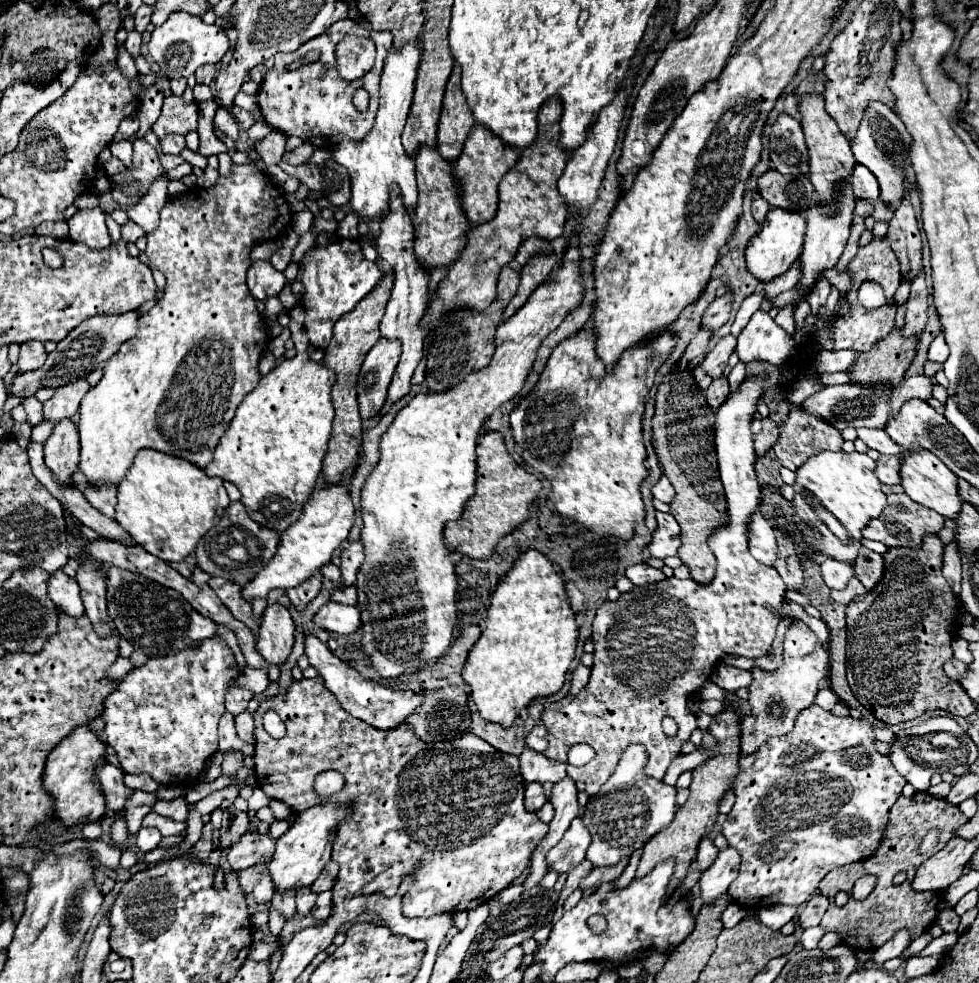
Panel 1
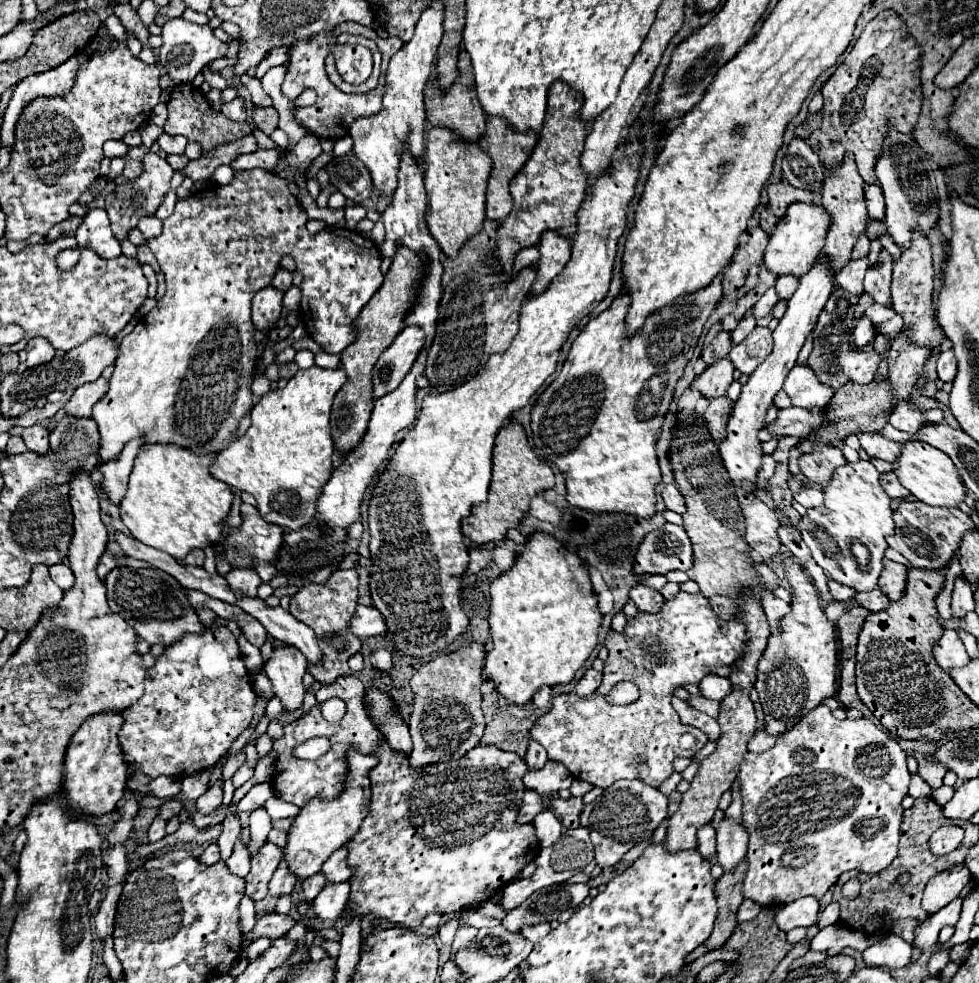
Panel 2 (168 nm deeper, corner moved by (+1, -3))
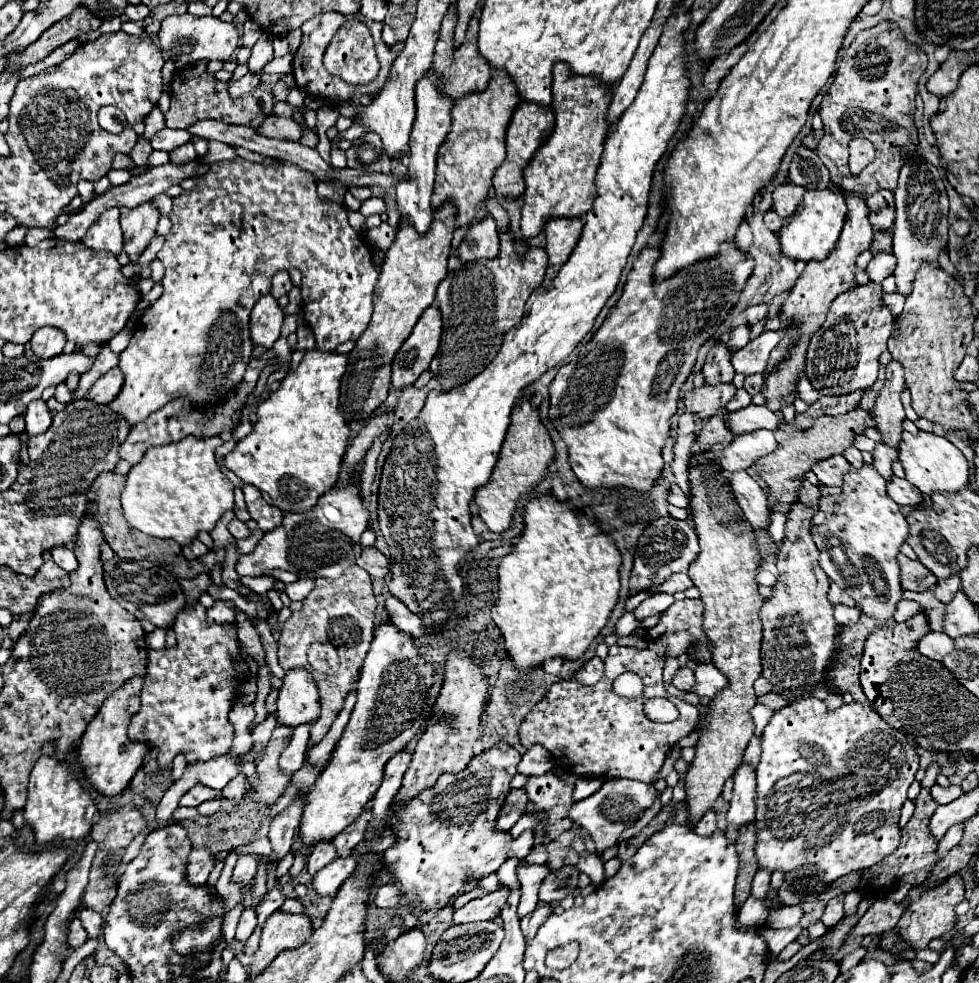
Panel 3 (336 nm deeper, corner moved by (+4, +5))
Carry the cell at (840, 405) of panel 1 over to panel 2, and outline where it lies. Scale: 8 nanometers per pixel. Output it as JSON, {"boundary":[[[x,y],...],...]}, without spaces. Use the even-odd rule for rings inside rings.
{"boundary":[[[788,407],[780,409],[778,417],[766,425],[766,429],[772,435],[794,435],[794,437],[806,437],[814,433],[822,425],[822,411],[820,409],[800,409],[800,407]]]}

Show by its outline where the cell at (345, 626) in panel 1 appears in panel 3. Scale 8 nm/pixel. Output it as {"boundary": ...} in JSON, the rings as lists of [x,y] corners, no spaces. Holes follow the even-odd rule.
{"boundary":[[[389,597],[389,599],[385,601],[385,613],[387,613],[389,621],[391,621],[397,629],[401,629],[401,631],[405,631],[405,633],[409,633],[409,635],[413,635],[413,637],[425,635],[425,627],[423,627],[423,623],[419,621],[419,617],[413,615],[413,613],[411,613],[401,601],[397,601],[395,597]]]}

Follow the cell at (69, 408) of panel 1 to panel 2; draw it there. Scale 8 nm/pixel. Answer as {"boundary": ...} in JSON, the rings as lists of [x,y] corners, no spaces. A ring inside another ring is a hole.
{"boundary":[[[100,377],[94,383],[86,383],[76,389],[64,411],[74,417],[90,417],[92,407],[106,395],[106,391],[108,391],[108,381],[104,377]]]}

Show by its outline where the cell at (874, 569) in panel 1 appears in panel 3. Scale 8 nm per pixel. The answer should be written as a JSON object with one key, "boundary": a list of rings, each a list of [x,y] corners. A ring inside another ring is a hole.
{"boundary":[[[899,555],[897,561],[899,561],[899,569],[901,569],[903,589],[927,591],[927,589],[935,587],[937,577],[927,567],[923,567],[919,561],[913,561],[913,559],[905,557],[905,555]]]}

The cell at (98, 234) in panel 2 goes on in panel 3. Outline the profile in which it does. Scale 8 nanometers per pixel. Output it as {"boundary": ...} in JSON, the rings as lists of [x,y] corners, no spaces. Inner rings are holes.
{"boundary":[[[107,209],[85,233],[83,243],[95,251],[111,251],[119,255],[123,251],[123,237],[119,227],[119,209]]]}

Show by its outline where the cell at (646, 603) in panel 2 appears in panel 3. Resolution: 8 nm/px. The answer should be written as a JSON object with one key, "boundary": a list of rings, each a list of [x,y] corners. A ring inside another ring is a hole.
{"boundary":[[[653,593],[653,595],[649,595],[643,603],[639,603],[633,613],[635,613],[637,619],[645,619],[645,617],[649,617],[649,615],[657,615],[657,613],[665,611],[673,601],[675,601],[675,599],[673,599],[673,595],[669,595],[669,593]]]}

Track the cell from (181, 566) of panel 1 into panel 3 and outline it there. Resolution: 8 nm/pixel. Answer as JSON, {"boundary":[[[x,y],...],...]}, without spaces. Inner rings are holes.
{"boundary":[[[195,539],[193,543],[189,543],[187,547],[183,547],[183,555],[187,557],[187,559],[195,559],[195,557],[199,557],[199,555],[205,555],[209,549],[199,541],[199,539]]]}

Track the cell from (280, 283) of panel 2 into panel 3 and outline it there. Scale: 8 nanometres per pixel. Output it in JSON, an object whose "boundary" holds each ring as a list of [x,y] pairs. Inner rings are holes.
{"boundary":[[[279,271],[275,277],[273,277],[273,285],[271,285],[271,295],[275,299],[279,299],[281,295],[289,293],[289,289],[293,287],[291,279],[289,279],[289,273],[287,271]]]}

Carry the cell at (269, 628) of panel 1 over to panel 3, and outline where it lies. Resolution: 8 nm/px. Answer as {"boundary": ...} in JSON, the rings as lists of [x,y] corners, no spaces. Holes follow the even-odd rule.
{"boundary":[[[305,669],[285,671],[277,697],[277,721],[281,725],[313,723],[319,719],[319,695],[313,677]]]}

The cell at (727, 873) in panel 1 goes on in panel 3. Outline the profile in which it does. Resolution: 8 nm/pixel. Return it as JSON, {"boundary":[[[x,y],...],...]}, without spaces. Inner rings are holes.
{"boundary":[[[741,765],[733,775],[733,799],[727,811],[727,823],[737,829],[745,823],[751,823],[755,817],[755,771],[749,765]]]}

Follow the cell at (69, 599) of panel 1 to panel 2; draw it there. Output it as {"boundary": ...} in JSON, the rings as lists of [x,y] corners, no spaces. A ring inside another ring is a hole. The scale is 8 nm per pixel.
{"boundary":[[[64,563],[52,565],[52,567],[50,567],[50,577],[52,577],[52,581],[54,581],[58,587],[62,587],[62,589],[68,589],[68,587],[74,585],[74,573],[72,573],[72,569],[70,569],[68,565],[64,565]]]}

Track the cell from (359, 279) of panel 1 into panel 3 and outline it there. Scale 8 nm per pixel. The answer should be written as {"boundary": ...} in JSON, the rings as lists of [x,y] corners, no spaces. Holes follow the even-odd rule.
{"boundary":[[[235,159],[235,161],[221,161],[221,163],[213,163],[211,171],[203,175],[203,179],[197,183],[197,187],[193,187],[191,191],[183,191],[179,197],[173,199],[173,209],[169,213],[169,219],[173,223],[169,235],[165,237],[165,245],[163,249],[157,253],[157,257],[163,261],[165,265],[165,277],[163,277],[163,295],[143,313],[143,317],[137,323],[137,329],[131,337],[129,347],[119,355],[119,369],[123,371],[123,389],[119,391],[119,395],[115,397],[115,401],[111,401],[111,409],[115,409],[115,413],[119,413],[119,417],[123,417],[123,421],[131,421],[131,425],[143,421],[145,417],[151,415],[151,411],[161,409],[167,401],[171,399],[189,399],[191,405],[199,411],[207,409],[213,401],[213,391],[215,389],[223,389],[225,387],[225,395],[235,391],[241,385],[241,379],[245,375],[247,363],[249,359],[221,359],[221,355],[243,355],[247,353],[253,343],[251,343],[251,335],[249,335],[249,313],[255,305],[255,301],[263,295],[269,293],[271,289],[271,277],[277,271],[287,271],[291,267],[297,267],[303,273],[303,309],[304,319],[311,325],[313,335],[317,339],[317,349],[319,351],[335,351],[337,345],[345,343],[345,341],[355,341],[369,325],[371,321],[371,313],[373,313],[373,303],[371,303],[371,295],[373,295],[373,287],[379,279],[379,271],[375,269],[373,261],[371,261],[371,249],[367,243],[363,243],[363,239],[351,229],[351,225],[347,223],[347,211],[337,205],[337,203],[323,203],[317,197],[315,191],[315,177],[311,173],[305,173],[303,169],[299,169],[293,163],[281,163],[281,165],[259,165],[259,163],[251,163],[245,159]]]}

